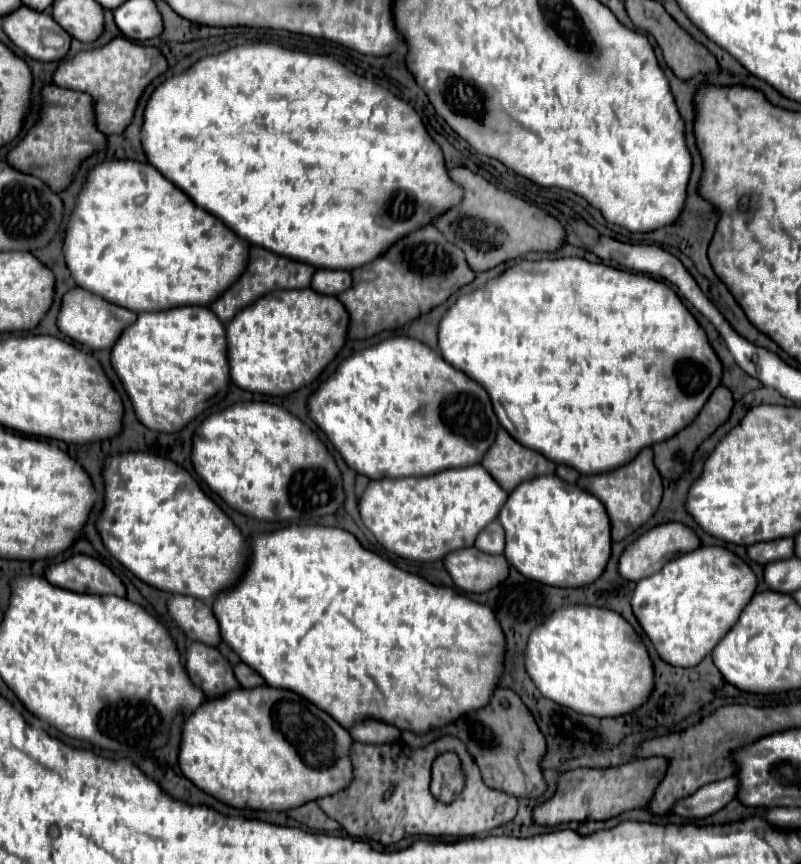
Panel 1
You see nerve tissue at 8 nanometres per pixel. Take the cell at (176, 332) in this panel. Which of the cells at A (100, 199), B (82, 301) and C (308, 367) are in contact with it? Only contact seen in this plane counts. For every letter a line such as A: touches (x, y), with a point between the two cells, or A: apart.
A: touches (174, 307)
B: touches (124, 330)
C: touches (227, 355)

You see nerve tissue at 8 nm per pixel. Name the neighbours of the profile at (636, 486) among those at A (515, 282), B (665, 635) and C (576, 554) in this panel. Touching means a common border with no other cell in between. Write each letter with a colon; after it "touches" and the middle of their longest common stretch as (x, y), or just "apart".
A: touches (618, 466)
B: apart
C: touches (602, 503)

